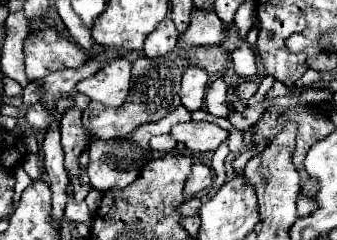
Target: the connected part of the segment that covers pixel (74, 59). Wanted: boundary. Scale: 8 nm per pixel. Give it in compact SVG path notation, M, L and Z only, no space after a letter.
M49 27L32 32L23 51L29 80L41 80L55 70L79 68L89 60L79 46Z

